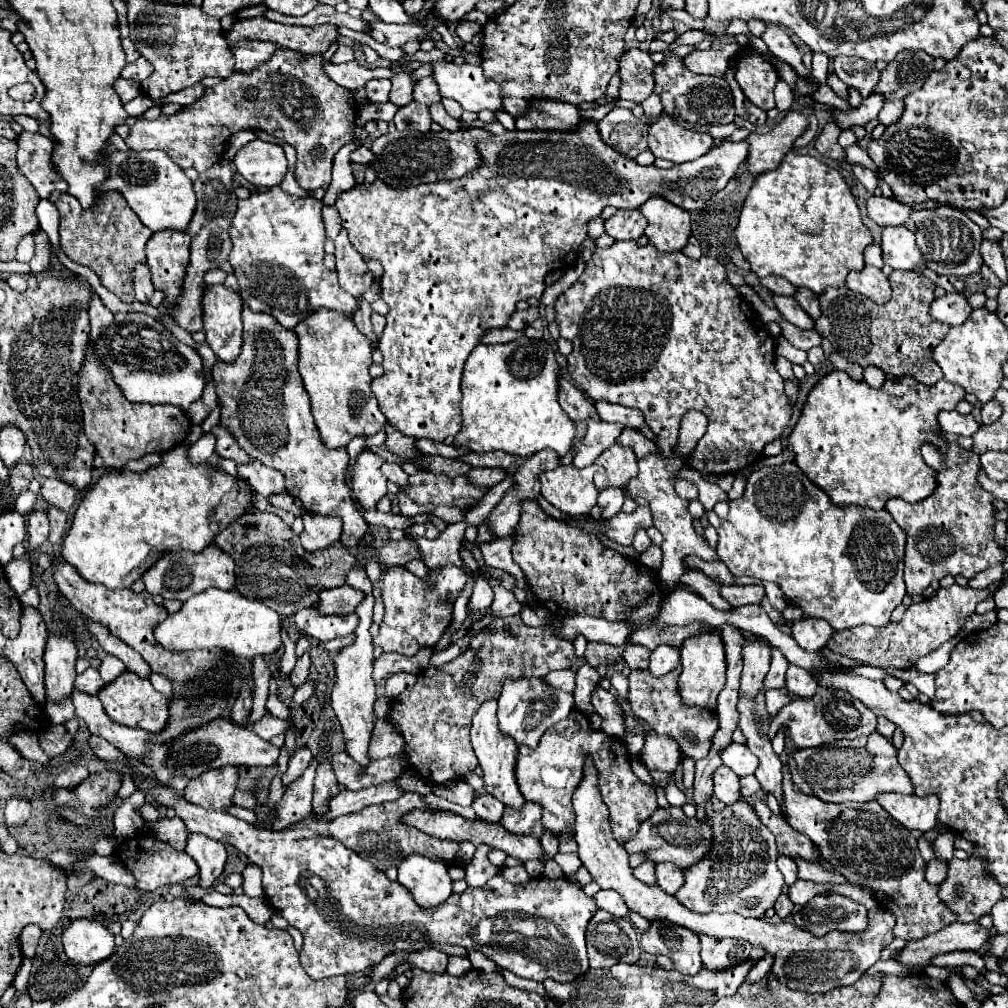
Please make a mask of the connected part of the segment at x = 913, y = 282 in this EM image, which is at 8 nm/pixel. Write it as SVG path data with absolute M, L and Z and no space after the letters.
M892 271L890 285L892 299L886 305L878 305L848 287L828 287L820 295L822 315L816 319L814 329L852 363L862 367L874 365L894 377L910 375L924 385L934 385L942 379L942 371L934 363L932 351L950 329L946 323L934 321L928 315L936 285L914 271Z

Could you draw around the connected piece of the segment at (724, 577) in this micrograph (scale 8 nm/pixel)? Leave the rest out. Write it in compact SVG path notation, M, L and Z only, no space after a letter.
M687 556L683 559L685 566L698 567L703 573L713 579L717 579L721 585L734 585L733 575L721 560L704 561L696 556Z

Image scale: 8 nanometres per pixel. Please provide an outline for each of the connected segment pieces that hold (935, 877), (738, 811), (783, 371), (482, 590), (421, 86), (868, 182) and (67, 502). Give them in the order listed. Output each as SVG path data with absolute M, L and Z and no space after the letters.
M933 859L926 865L926 880L934 885L939 885L946 877L947 863Z
M746 801L732 803L718 813L708 811L708 823L714 827L714 845L706 859L684 871L684 885L674 897L694 913L732 911L744 917L762 917L784 889L782 873L776 867L774 835Z
M777 356L775 359L775 368L781 377L784 380L792 380L797 383L798 387L800 388L799 381L794 377L794 373L792 370L792 363L790 363L786 358L782 356Z
M478 575L476 577L476 585L474 585L474 591L472 591L472 597L470 597L470 603L468 603L468 613L472 615L472 621L480 621L482 619L482 611L486 607L492 605L492 599L494 599L494 593L492 593L492 587L488 585L488 581Z
M424 77L416 85L418 87L414 89L414 101L420 101L424 105L432 105L432 103L438 103L442 99L438 95L438 83L434 83L434 79Z
M858 163L852 165L852 171L854 171L856 179L858 179L870 193L874 193L874 189L876 189L876 175L874 175L874 171L872 171L872 169L866 169L866 167L858 165Z
M46 479L44 485L42 485L42 497L48 505L54 505L62 511L68 511L76 499L76 489L58 481L58 479Z

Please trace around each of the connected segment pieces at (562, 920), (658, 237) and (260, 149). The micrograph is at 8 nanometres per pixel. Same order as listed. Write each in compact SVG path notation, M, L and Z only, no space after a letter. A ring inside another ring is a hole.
M132 777L138 791L142 791L144 795L152 795L158 807L172 807L176 815L186 823L190 833L202 833L220 843L230 843L238 851L242 851L250 859L250 863L262 867L264 895L268 897L272 907L278 909L280 915L304 935L300 963L312 979L328 979L332 975L364 971L380 963L390 953L418 951L432 945L458 945L474 951L480 949L488 959L496 961L500 967L512 971L518 977L534 981L544 981L552 977L554 981L568 983L574 977L586 973L588 969L584 933L590 917L596 913L596 903L592 897L584 895L582 887L570 885L566 879L550 881L546 877L534 877L530 879L530 883L514 885L502 879L502 875L496 875L484 887L468 887L462 895L452 893L448 901L440 907L420 909L412 899L410 891L406 891L406 887L396 881L390 881L382 871L378 871L374 865L370 865L360 855L346 849L332 837L322 837L308 827L294 827L286 831L256 829L226 811L206 811L198 805L190 805L172 787L156 783L150 777ZM538 921L546 921L550 925L548 935L542 935L542 931L538 929Z
M658 195L650 197L640 213L646 217L646 235L658 251L680 251L690 237L690 213Z
M254 139L240 149L234 157L234 165L254 187L276 187L288 171L284 149L276 143L266 143L260 139Z

